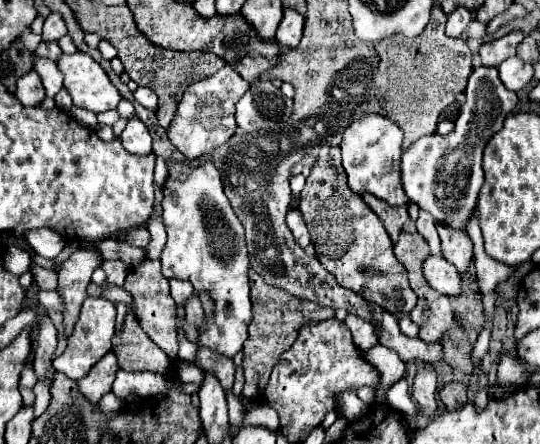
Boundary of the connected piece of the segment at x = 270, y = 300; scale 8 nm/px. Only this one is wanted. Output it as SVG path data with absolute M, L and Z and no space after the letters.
M250 269L250 291L252 291L252 321L248 325L248 339L244 341L244 377L246 377L246 397L260 401L262 391L270 379L272 367L278 363L280 355L296 341L298 331L308 323L318 323L324 319L334 317L334 311L322 309L318 305L304 307L294 299L292 295L286 295L286 291L278 291L264 283L264 279Z

